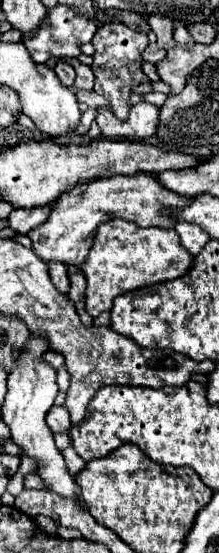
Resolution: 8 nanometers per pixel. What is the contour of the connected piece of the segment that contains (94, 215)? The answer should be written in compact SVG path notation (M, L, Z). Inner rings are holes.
M114 175L104 179L94 179L90 183L76 185L62 201L54 203L54 209L44 225L38 225L30 229L28 237L32 239L34 253L44 261L60 261L64 265L82 265L86 259L86 253L94 245L96 229L100 223L106 223L110 219L122 217L128 221L134 221L140 227L162 227L162 229L174 229L178 223L174 219L176 209L184 209L190 205L192 199L172 193L170 189L162 187L160 181L154 175Z

